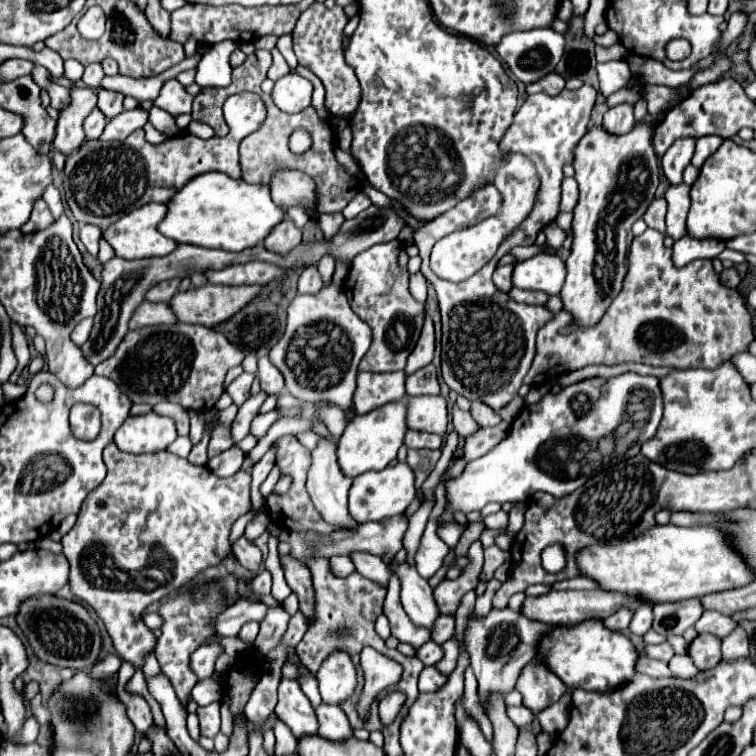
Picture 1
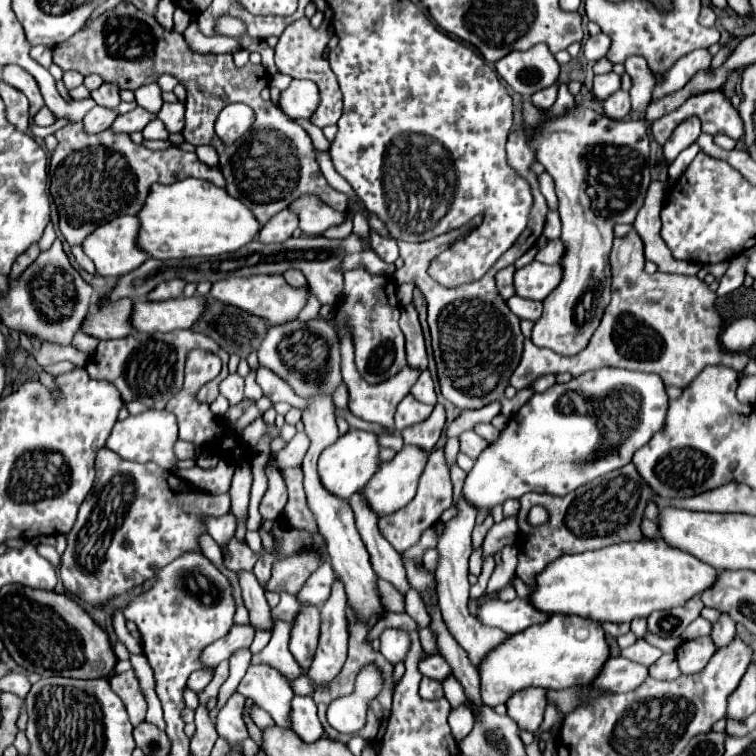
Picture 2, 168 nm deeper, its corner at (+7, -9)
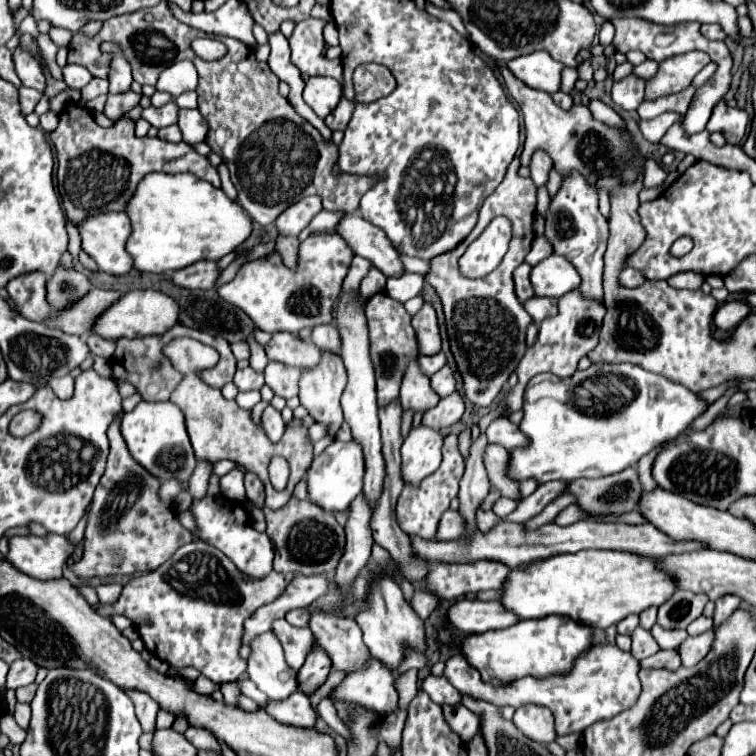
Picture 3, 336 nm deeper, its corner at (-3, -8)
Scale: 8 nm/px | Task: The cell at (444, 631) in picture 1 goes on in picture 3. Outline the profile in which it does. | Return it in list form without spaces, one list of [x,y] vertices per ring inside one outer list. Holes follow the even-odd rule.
[[[455,704],[455,706],[443,706],[443,714],[449,722],[449,726],[465,740],[471,742],[471,738],[477,734],[479,730],[479,720],[473,712],[467,712],[465,706]]]

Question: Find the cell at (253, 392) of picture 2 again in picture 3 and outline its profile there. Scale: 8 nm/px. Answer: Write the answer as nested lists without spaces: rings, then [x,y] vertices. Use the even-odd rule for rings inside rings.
[[[249,338],[249,348],[251,348],[251,358],[249,358],[251,368],[253,368],[255,372],[263,372],[263,370],[265,370],[265,366],[269,364],[269,360],[267,360],[267,356],[265,356],[265,350],[263,350],[263,346],[259,346],[253,338]]]

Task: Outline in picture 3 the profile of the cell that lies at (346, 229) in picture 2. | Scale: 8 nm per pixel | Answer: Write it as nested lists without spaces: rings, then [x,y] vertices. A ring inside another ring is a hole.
[[[337,232],[311,234],[305,242],[301,242],[297,270],[289,270],[279,254],[255,262],[245,262],[237,276],[219,288],[219,296],[249,314],[249,318],[265,332],[297,334],[305,326],[331,322],[331,306],[341,292],[341,284],[351,268],[353,256],[355,252]]]

